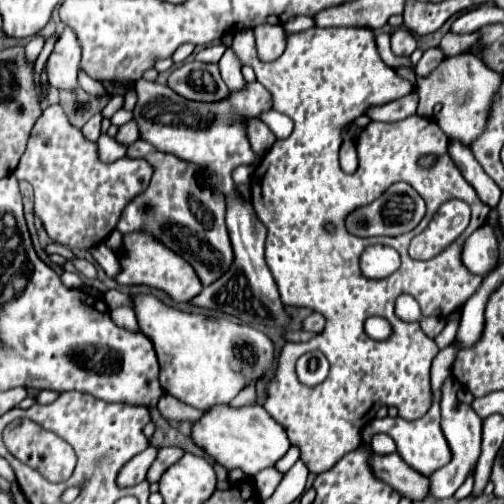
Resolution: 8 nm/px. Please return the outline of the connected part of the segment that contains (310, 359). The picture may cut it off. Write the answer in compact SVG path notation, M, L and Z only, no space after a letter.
M321 351L305 353L297 359L295 373L303 385L307 385L307 387L319 385L329 375L329 361Z

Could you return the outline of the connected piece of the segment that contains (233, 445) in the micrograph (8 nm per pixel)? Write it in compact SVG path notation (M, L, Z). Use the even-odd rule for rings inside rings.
M217 405L215 409L209 409L197 423L193 423L191 437L225 469L239 467L249 477L257 475L267 467L273 467L291 447L285 429L275 419L271 419L271 415L267 415L267 411L261 405L241 409Z

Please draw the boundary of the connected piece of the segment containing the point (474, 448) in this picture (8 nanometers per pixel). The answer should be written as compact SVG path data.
M449 377L443 383L443 399L441 399L441 429L445 433L447 442L452 452L452 459L449 465L437 469L435 473L431 473L429 477L429 495L435 499L447 499L453 497L453 493L461 487L461 483L465 481L465 477L469 475L469 471L475 467L479 453L481 453L481 419L479 415L471 409L471 405L461 403L457 399L457 389L459 383Z

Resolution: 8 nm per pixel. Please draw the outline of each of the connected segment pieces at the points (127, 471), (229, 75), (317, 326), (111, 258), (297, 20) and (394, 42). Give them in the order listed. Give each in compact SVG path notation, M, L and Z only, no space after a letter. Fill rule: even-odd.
M149 445L135 459L131 459L127 465L123 465L123 469L119 471L119 477L117 477L119 485L127 487L127 485L135 485L135 483L143 481L145 475L147 475L147 471L149 471L149 467L151 467L151 463L155 461L157 453L159 453L159 447Z
M227 49L219 61L219 69L221 69L221 77L227 83L229 89L239 89L241 85L245 85L245 79L241 75L241 61L235 57L235 53L231 49Z
M311 313L305 321L303 321L303 329L305 331L321 331L325 327L325 317L321 313Z
M103 243L101 245L97 245L95 249L91 249L91 253L93 253L93 257L97 259L97 263L105 269L105 273L111 277L111 279L115 279L115 275L117 275L117 267L119 267L119 259L117 259L117 255L111 251L111 249L107 249Z
M307 16L292 17L289 21L283 24L283 27L290 33L305 31L307 27L313 27L313 19Z
M397 29L391 33L391 49L397 57L409 57L415 51L415 37L405 29Z

